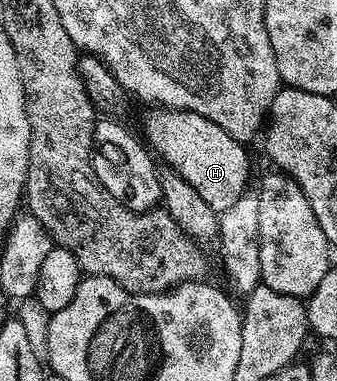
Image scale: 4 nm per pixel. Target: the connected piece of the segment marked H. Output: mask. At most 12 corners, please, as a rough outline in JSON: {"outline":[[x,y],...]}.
{"outline":[[152,109],[147,146],[217,213],[249,190],[248,150],[222,125]]}

